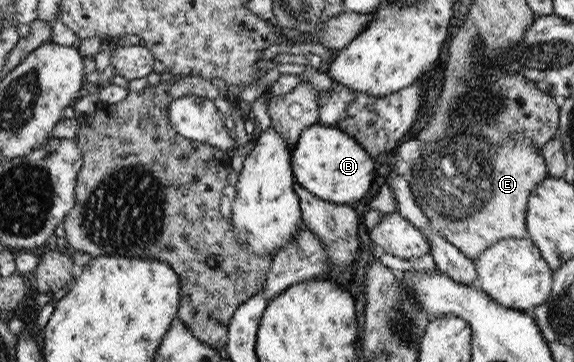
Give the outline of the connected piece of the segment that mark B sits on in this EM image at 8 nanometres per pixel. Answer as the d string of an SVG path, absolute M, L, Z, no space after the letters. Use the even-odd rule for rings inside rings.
M318 121L302 131L291 154L295 181L319 199L336 204L352 204L363 199L373 183L375 165L367 152L341 128Z

